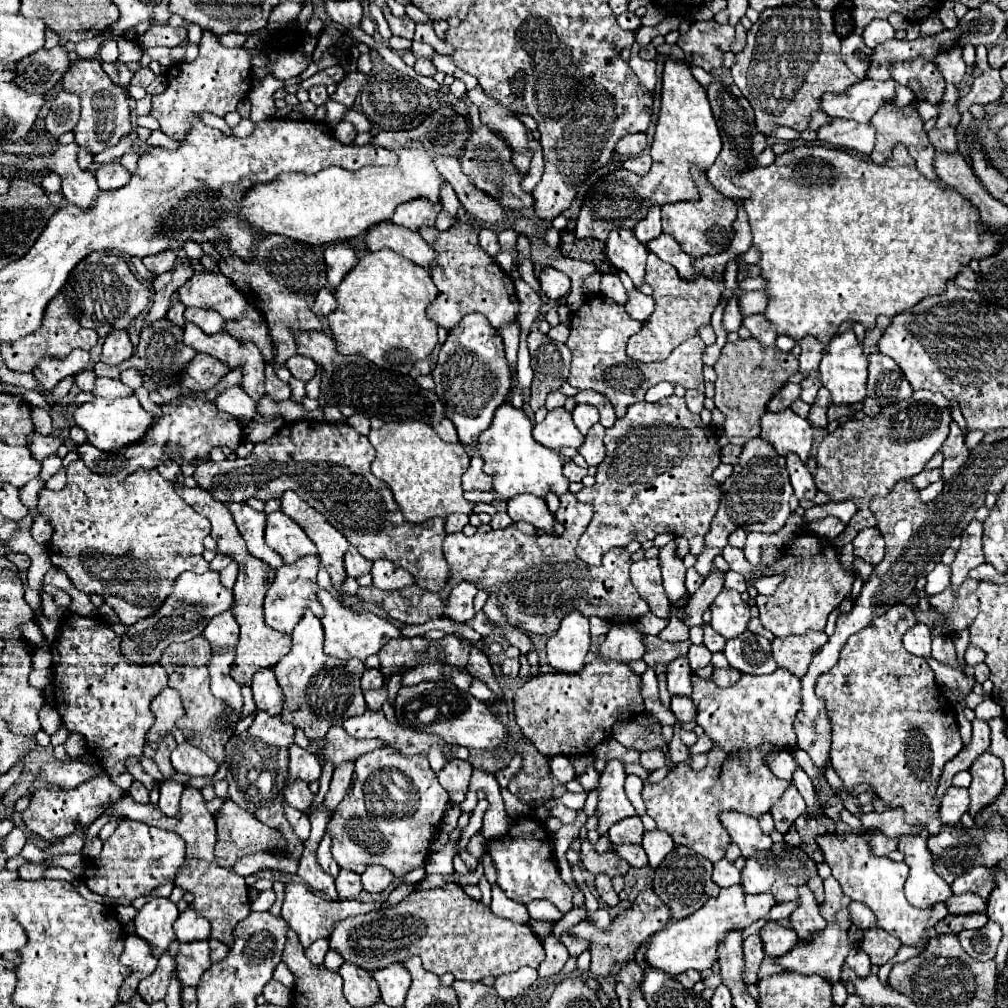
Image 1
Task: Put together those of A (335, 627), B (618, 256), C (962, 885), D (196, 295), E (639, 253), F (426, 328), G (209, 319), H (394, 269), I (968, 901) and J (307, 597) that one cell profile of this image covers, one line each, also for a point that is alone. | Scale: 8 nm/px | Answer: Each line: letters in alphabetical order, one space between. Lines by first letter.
A
B E
C
D
F H
G
I
J

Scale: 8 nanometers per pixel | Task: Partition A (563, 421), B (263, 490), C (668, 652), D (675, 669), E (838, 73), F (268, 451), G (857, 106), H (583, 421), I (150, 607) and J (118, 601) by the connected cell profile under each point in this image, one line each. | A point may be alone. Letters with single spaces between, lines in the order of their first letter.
A
B F
C
D
E
G
H
I J

